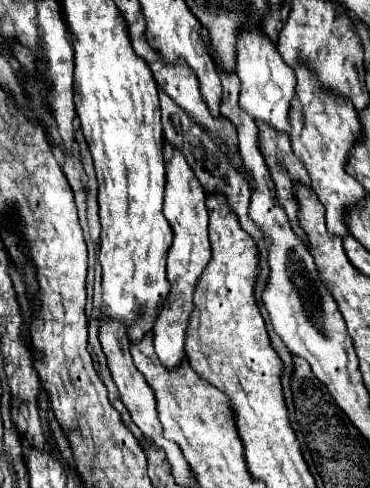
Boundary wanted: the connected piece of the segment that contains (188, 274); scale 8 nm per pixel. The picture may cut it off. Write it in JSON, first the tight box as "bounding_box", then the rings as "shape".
{"bounding_box":[152,150,212,368],"shape":[[[172,150],[170,160],[166,162],[166,196],[164,196],[164,216],[174,232],[174,242],[168,250],[168,266],[166,266],[172,290],[152,328],[156,354],[166,368],[176,368],[186,358],[184,338],[186,338],[186,324],[190,320],[194,284],[198,280],[198,274],[202,274],[202,270],[206,268],[212,256],[208,242],[208,210],[204,206],[204,196],[206,196],[204,188],[200,186],[198,178],[188,166],[184,154],[180,150]]]}

